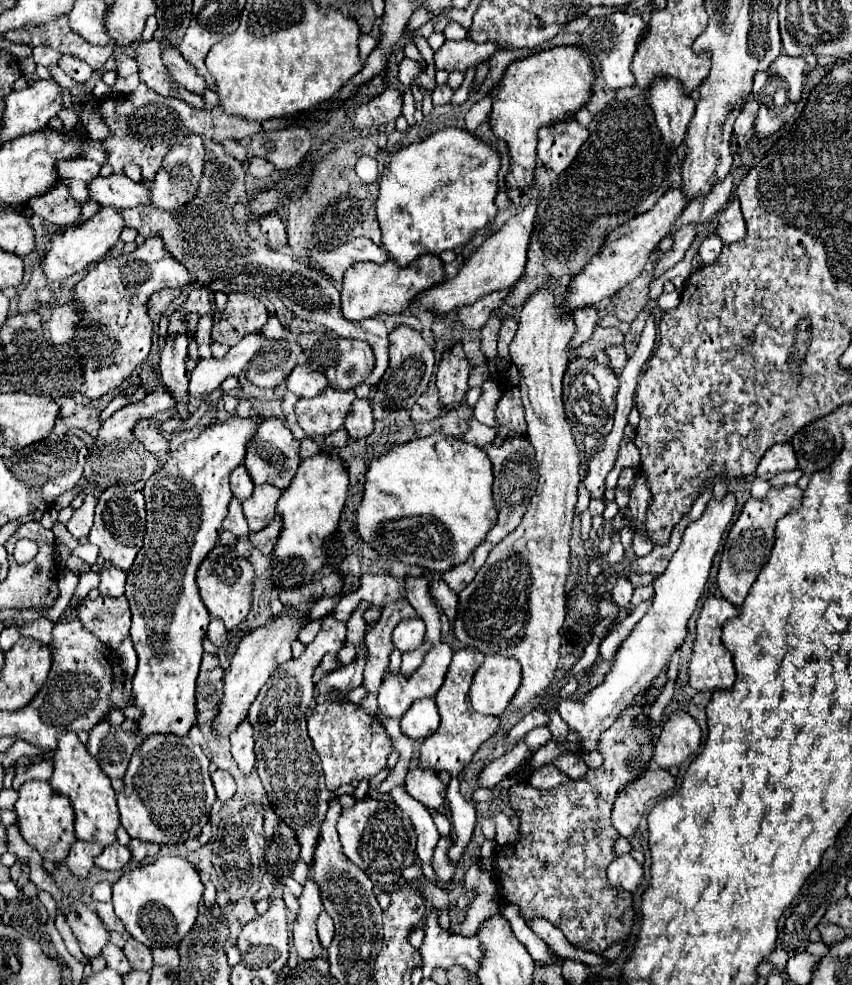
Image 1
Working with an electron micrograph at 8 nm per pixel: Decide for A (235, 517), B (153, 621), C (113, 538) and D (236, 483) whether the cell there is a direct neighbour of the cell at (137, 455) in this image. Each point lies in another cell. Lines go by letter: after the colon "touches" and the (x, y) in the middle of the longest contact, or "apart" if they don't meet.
A: apart
B: touches (153, 473)
C: touches (113, 485)
D: apart

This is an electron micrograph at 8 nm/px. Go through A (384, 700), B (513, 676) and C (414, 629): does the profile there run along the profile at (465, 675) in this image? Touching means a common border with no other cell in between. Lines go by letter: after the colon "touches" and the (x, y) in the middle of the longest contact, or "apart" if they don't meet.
A: touches (445, 673)
B: touches (468, 693)
C: apart

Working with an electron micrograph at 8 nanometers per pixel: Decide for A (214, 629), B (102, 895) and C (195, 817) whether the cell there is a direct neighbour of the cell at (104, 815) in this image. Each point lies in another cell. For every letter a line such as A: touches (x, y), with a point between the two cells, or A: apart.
A: apart
B: apart
C: touches (118, 811)

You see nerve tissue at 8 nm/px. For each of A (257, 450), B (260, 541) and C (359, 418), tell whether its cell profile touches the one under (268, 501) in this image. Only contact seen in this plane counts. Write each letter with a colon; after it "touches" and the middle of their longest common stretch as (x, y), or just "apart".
A: touches (271, 485)
B: touches (265, 526)
C: apart

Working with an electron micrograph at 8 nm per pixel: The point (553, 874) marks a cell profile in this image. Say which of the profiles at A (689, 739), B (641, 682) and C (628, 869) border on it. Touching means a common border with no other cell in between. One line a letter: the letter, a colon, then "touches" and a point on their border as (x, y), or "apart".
A: touches (654, 746)
B: touches (617, 716)
C: touches (611, 882)

